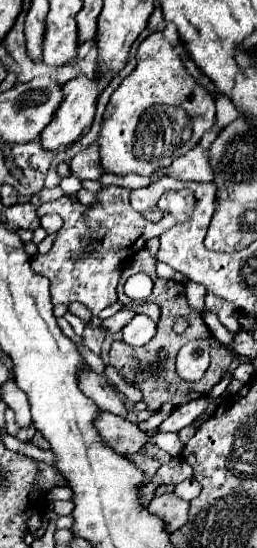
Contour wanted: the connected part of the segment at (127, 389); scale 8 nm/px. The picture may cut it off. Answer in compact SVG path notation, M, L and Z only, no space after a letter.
M107 367L107 377L109 377L109 381L111 381L111 385L117 389L117 391L121 391L127 399L131 399L133 403L137 403L137 401L141 401L141 391L137 389L137 387L133 387L127 379L123 379L113 367Z

